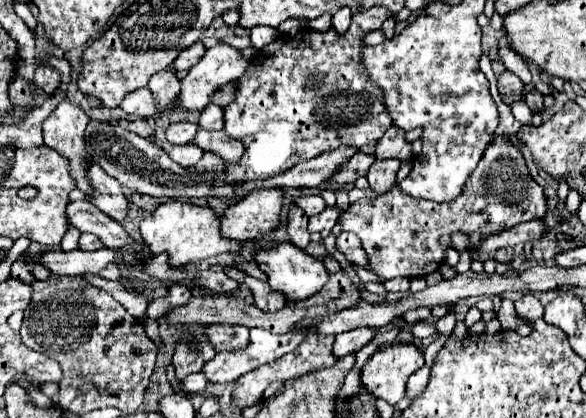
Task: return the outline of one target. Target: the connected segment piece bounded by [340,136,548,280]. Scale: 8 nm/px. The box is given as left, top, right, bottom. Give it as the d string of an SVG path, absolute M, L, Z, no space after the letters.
M498 136L488 144L478 166L464 184L462 194L450 204L412 198L404 194L400 186L394 186L384 198L362 198L354 202L340 216L340 224L342 230L354 232L360 238L372 274L384 280L398 276L422 278L442 266L448 248L458 250L452 240L448 240L454 232L464 232L468 236L466 250L472 250L490 234L500 234L520 222L544 218L546 210L544 188L532 180L522 152L508 136Z

